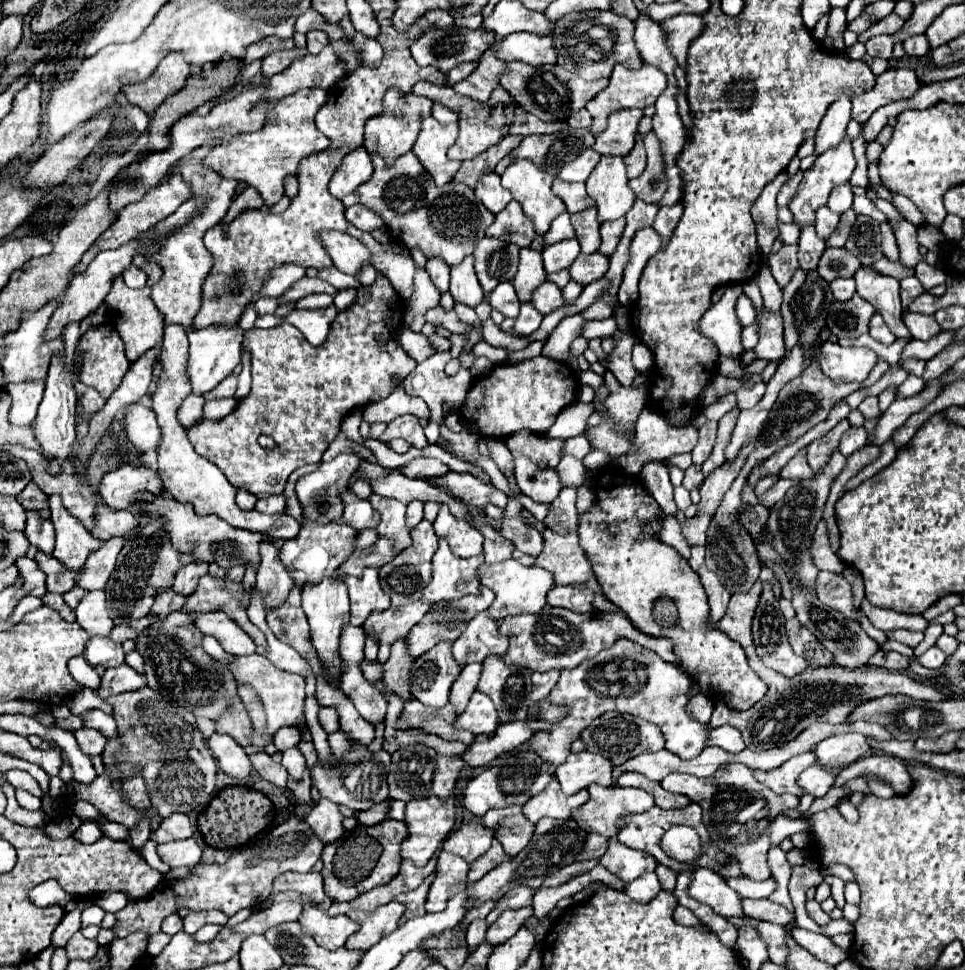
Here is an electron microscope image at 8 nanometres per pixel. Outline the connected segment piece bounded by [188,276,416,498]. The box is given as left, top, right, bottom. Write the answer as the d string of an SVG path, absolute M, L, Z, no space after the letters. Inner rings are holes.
M376 276L372 286L362 286L356 292L358 294L354 304L344 312L338 312L336 320L330 326L326 342L320 346L312 346L302 336L302 332L298 332L288 322L282 322L268 330L252 328L244 334L242 346L252 354L250 394L242 398L236 410L224 416L220 422L202 420L188 430L194 450L200 456L206 456L206 460L210 460L212 464L216 464L232 486L242 488L256 498L282 494L288 476L296 468L304 464L318 464L322 460L322 454L338 436L342 418L350 410L384 400L394 390L394 380L404 380L416 368L416 360L412 360L394 338L404 322L406 300L398 296L394 288L390 288L390 280L386 280L386 276ZM262 434L274 438L276 446L272 450L258 444L258 436Z

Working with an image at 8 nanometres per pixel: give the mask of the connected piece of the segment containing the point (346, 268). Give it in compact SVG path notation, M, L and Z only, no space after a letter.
M326 230L318 234L320 244L326 248L328 256L332 258L334 266L344 274L356 274L362 262L370 262L368 248L362 246L356 238L346 236L338 230Z

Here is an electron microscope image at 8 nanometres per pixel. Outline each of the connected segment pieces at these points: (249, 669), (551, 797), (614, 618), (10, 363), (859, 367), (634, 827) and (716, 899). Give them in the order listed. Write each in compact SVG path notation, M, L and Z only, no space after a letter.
M252 654L252 656L238 656L236 662L232 664L232 674L238 682L242 684L250 684L254 686L254 690L258 692L264 708L266 708L266 716L268 716L268 736L260 736L258 732L254 732L254 746L264 750L266 742L272 740L274 732L282 726L296 726L296 720L298 716L302 716L304 712L304 700L306 700L306 694L304 694L304 676L300 674L290 674L290 672L284 672L280 668L276 668L266 656L262 654Z
M552 778L552 782L540 792L536 794L534 798L530 798L524 806L522 806L522 812L524 816L536 824L540 818L544 816L550 816L550 818L570 818L572 810L574 808L580 808L584 802L588 800L588 790L580 790L578 794L574 796L566 796L562 790L560 790L560 784L556 778Z
M546 606L538 614L520 614L520 616L508 616L500 624L500 632L510 638L510 648L504 654L504 662L510 666L522 666L538 672L548 672L548 670L564 670L564 668L576 668L588 658L594 658L598 652L610 648L618 638L628 638L632 642L638 642L640 646L654 650L656 654L662 656L662 660L680 664L678 656L672 652L672 644L666 638L650 638L634 624L624 614L606 614L606 612L588 612L588 614L574 614L572 610L566 608L550 608Z
M54 300L36 312L26 312L22 316L20 328L16 332L6 334L6 338L2 338L2 346L6 348L6 356L2 358L2 370L4 370L2 387L9 383L24 382L24 380L44 380L48 374L52 356L58 356L58 352L64 352L62 336L56 340L50 340L50 342L42 340L46 334L48 320L50 320L52 312L56 310L56 306L58 306L58 302Z
M824 342L818 354L822 372L838 382L864 382L878 356L870 348Z
M695 802L688 804L686 808L680 808L680 810L662 810L662 808L658 808L658 806L652 806L648 812L634 814L634 816L624 816L622 820L618 820L618 828L620 828L620 830L618 830L618 840L620 840L624 846L628 846L628 848L638 848L638 850L648 852L648 854L654 856L660 864L672 868L674 872L682 872L682 870L688 870L686 864L682 862L682 866L678 866L676 860L668 858L666 852L664 852L662 846L660 846L660 840L662 840L664 832L666 832L670 826L676 825L694 826L694 830L700 830L700 838L706 838L708 832L702 832L702 820L700 820L700 818L702 818L702 809Z
M696 868L690 872L690 888L688 894L694 900L700 900L702 904L708 904L714 912L720 916L744 916L740 896L726 884L724 878L720 878L716 872L708 868Z

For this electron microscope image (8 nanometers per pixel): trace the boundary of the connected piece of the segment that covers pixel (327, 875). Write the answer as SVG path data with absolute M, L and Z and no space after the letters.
M382 820L376 826L356 826L344 832L336 842L326 844L322 852L324 890L334 902L350 902L370 888L388 884L400 870L400 844L408 836L408 828L398 820Z

